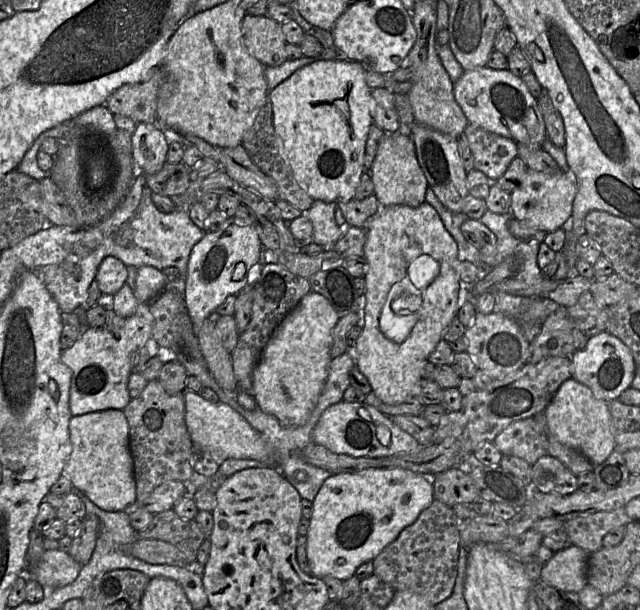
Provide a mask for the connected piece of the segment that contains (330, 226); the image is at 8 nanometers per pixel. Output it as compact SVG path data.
M314 200L309 209L302 211L312 223L312 242L318 245L335 244L342 231L335 220L337 203Z

